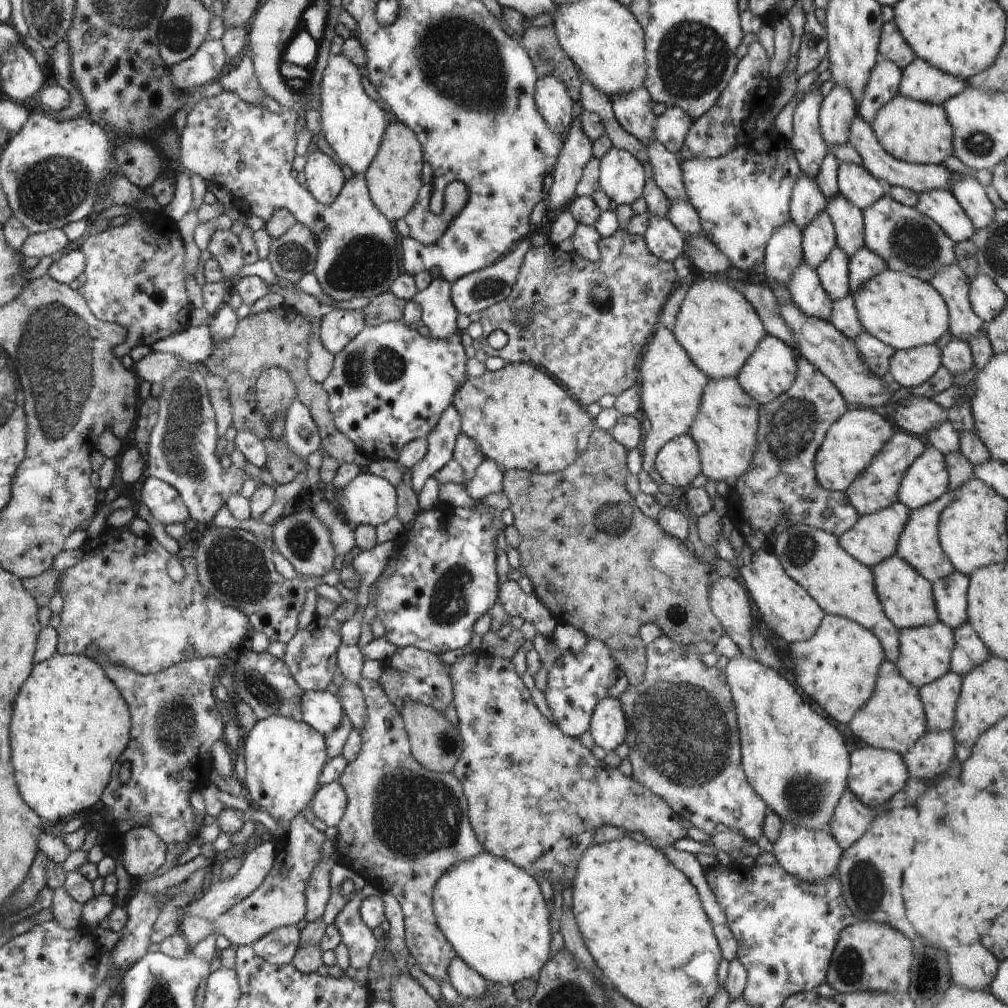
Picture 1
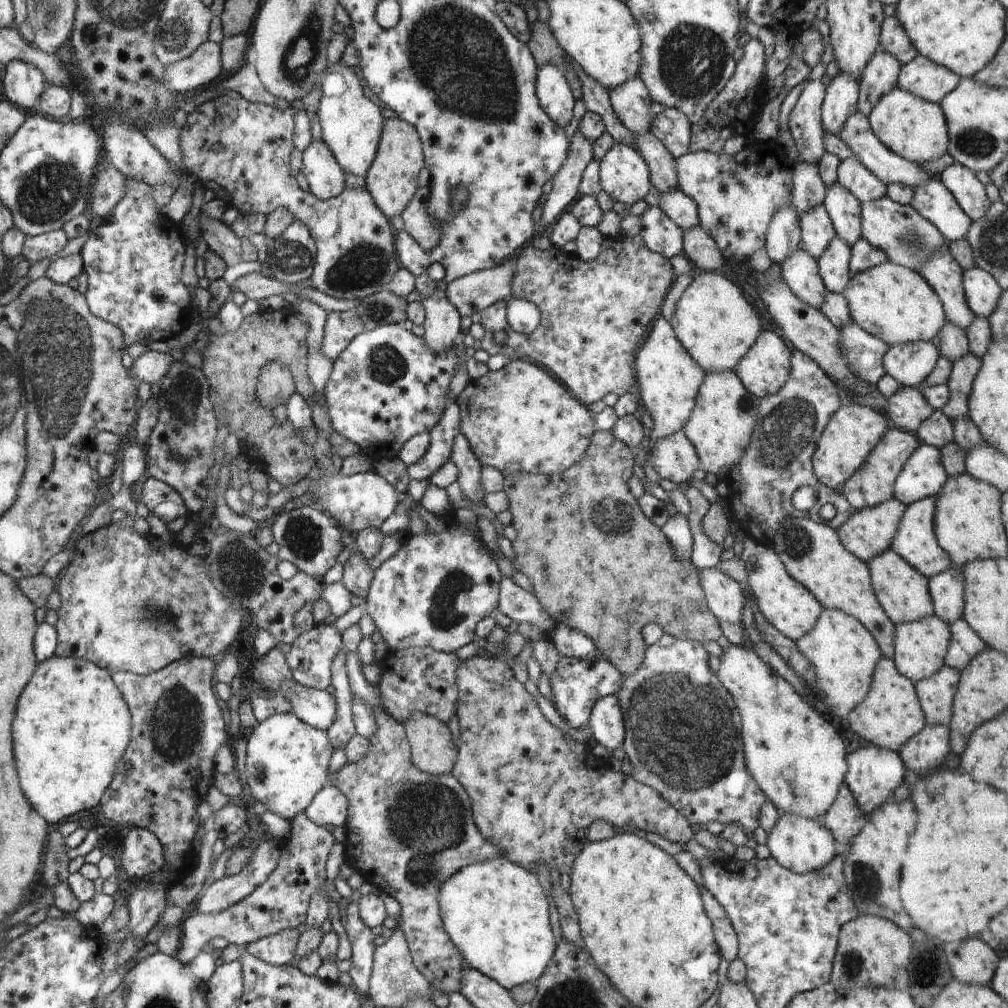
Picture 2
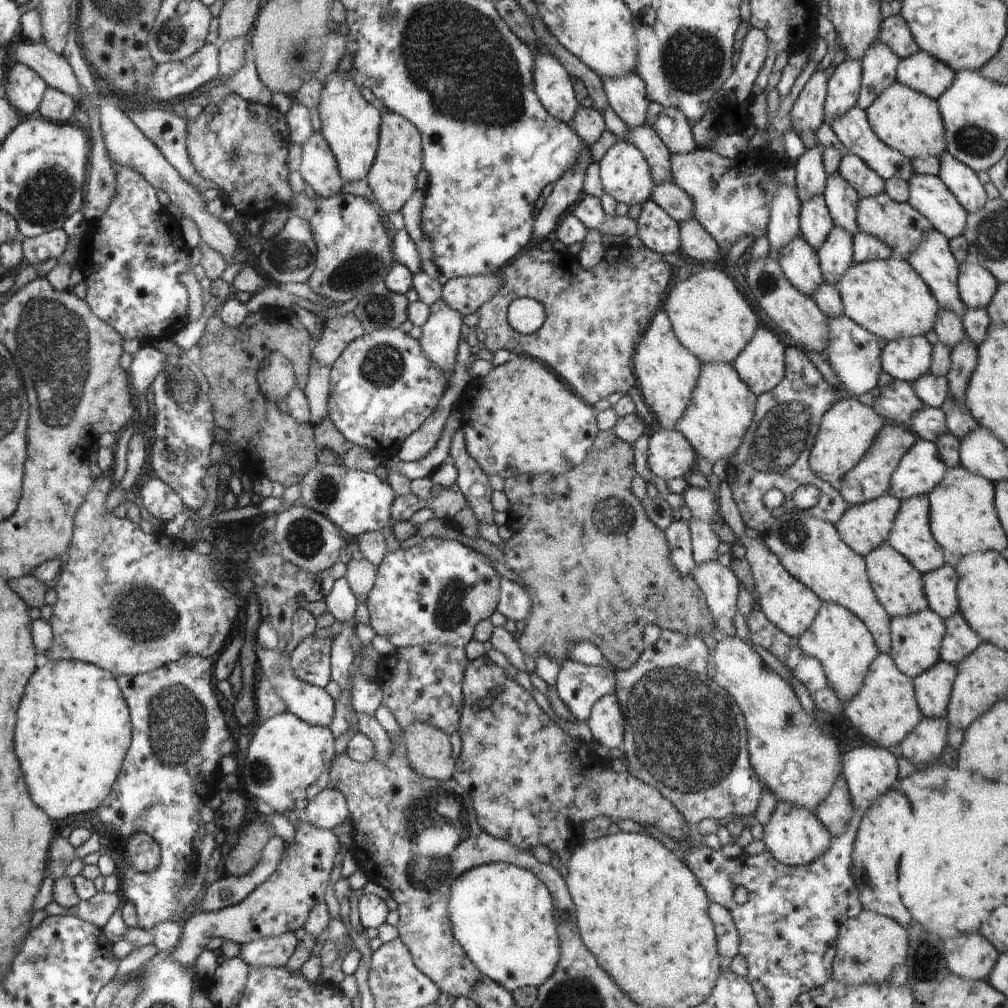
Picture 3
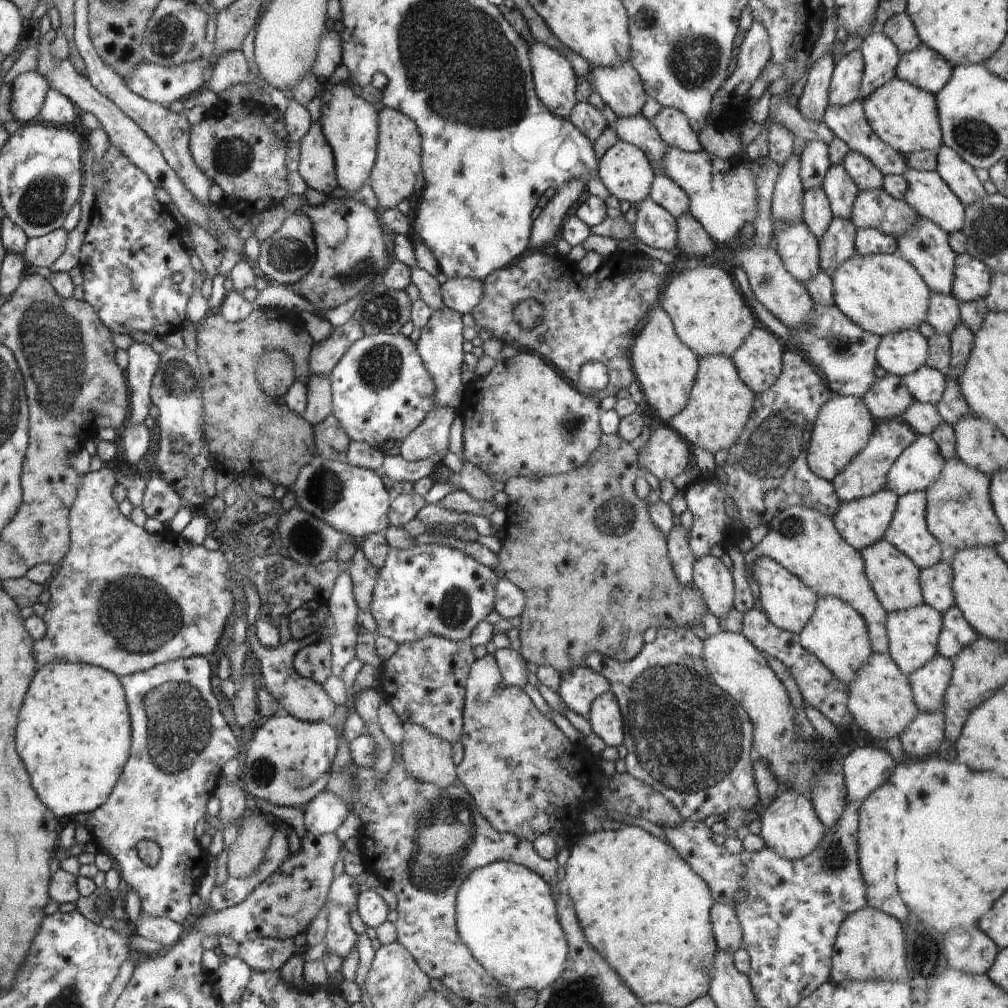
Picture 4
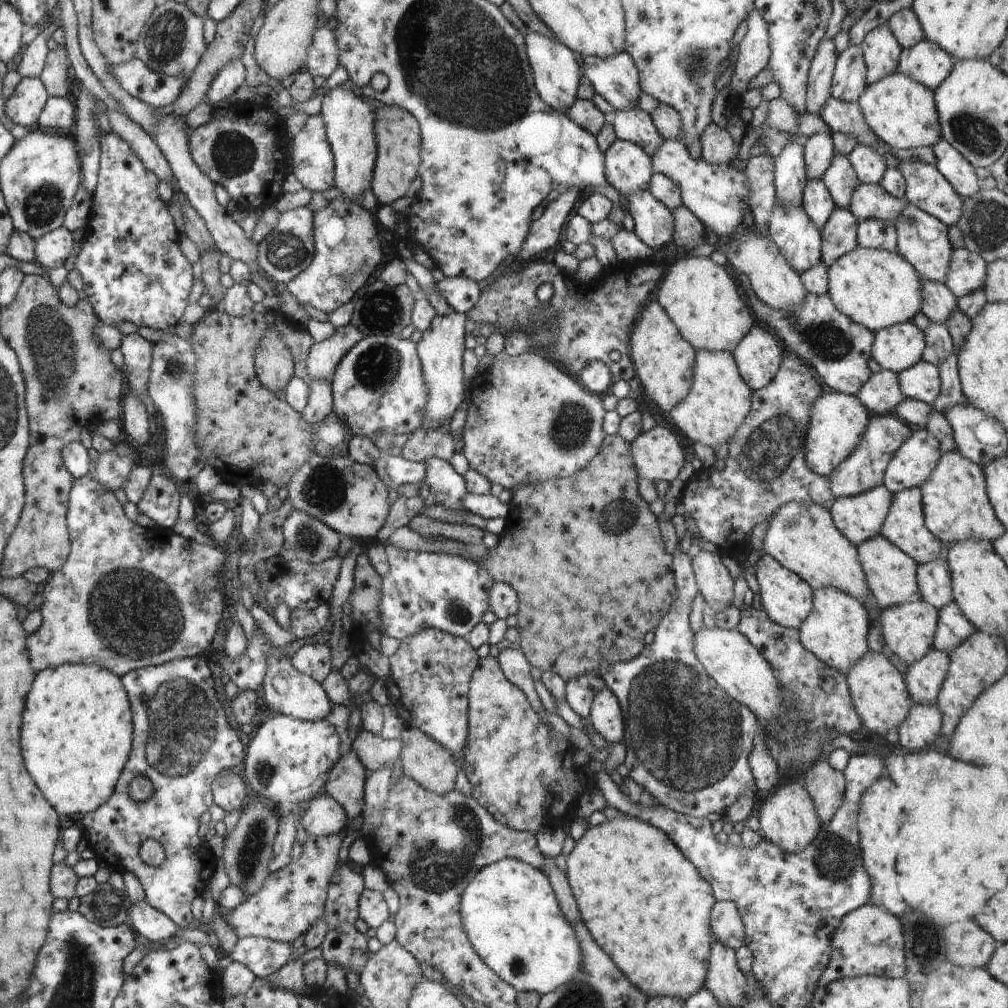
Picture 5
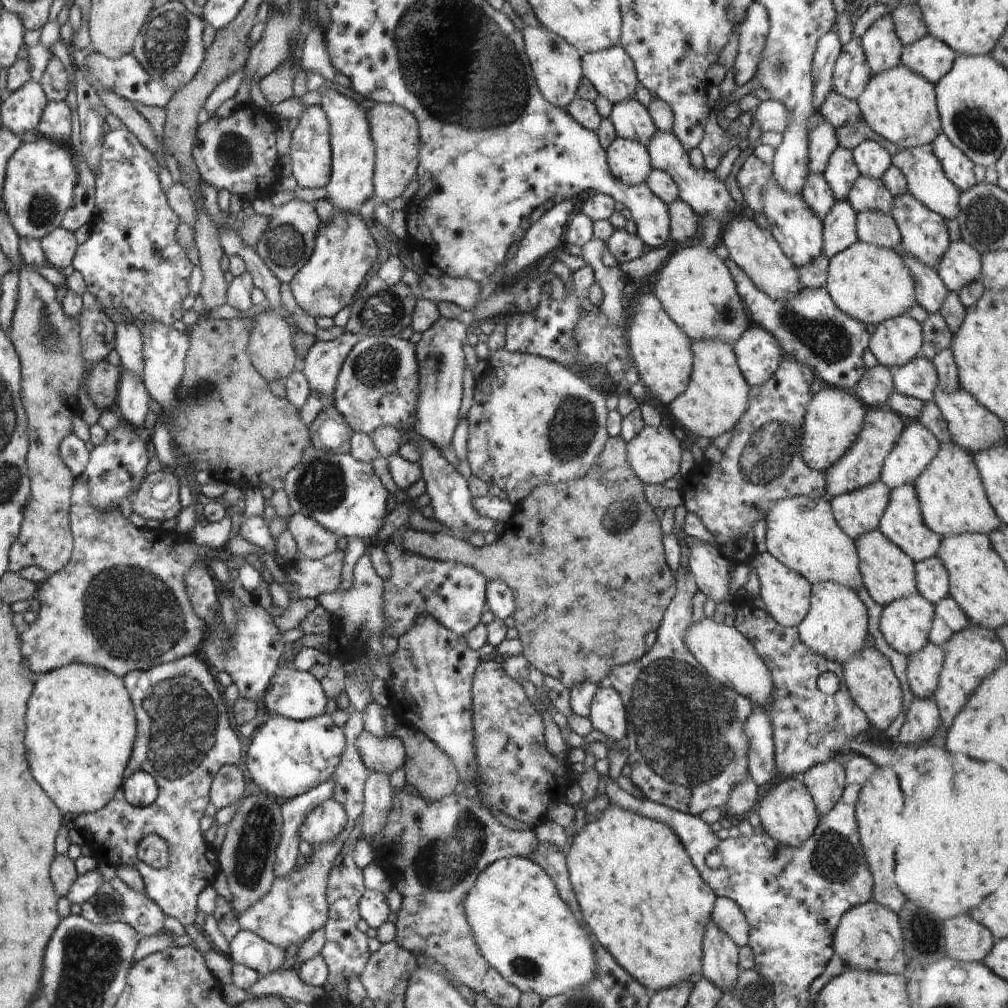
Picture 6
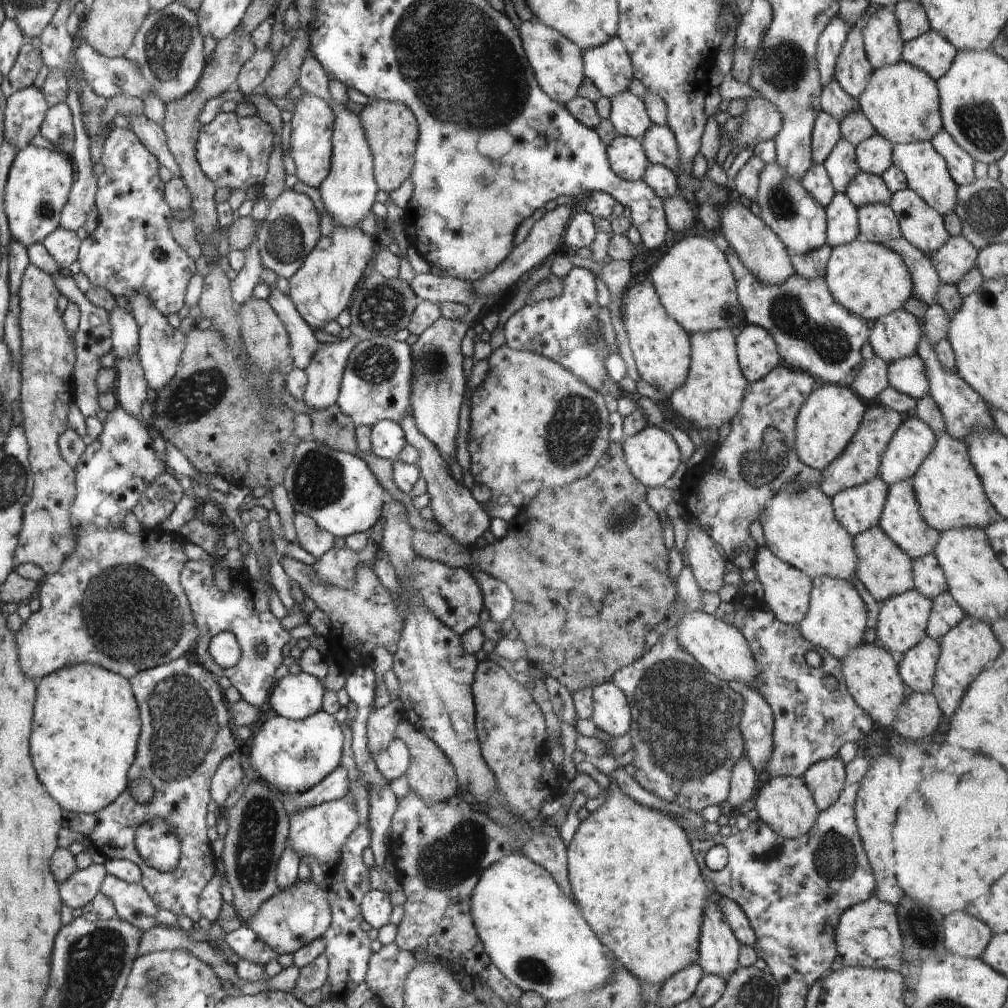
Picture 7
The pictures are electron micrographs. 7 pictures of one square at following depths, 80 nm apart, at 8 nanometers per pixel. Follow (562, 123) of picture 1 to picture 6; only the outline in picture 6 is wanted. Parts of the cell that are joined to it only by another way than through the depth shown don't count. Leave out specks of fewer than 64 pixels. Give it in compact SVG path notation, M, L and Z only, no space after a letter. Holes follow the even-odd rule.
M524 26L521 33L523 34L526 56L534 71L535 83L539 91L547 101L550 101L550 104L566 109L576 97L579 82L583 77L579 52L564 38L544 26Z

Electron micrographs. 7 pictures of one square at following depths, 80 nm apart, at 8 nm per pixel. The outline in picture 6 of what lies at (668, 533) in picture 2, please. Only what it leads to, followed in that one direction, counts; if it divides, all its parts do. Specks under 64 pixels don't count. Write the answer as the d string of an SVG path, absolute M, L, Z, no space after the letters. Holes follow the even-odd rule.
M680 567L677 570L677 591L675 596L672 597L666 612L662 616L660 626L657 631L657 639L653 644L653 647L646 651L642 658L639 658L636 662L629 662L623 665L614 665L613 669L606 676L606 682L614 690L618 691L621 696L624 708L626 710L626 716L629 722L629 729L626 731L624 738L624 746L628 751L627 764L631 768L631 775L629 778L633 784L641 791L641 794L648 800L661 805L682 811L689 815L699 816L708 810L708 808L722 808L729 802L731 790L734 786L742 784L747 780L749 776L749 770L747 769L747 754L749 751L749 736L744 730L746 719L753 713L751 702L738 694L736 691L725 687L721 682L714 680L707 670L694 658L694 655L687 649L685 645L685 632L687 628L693 623L693 596L698 590L695 578L691 575L691 572L686 572L685 569Z

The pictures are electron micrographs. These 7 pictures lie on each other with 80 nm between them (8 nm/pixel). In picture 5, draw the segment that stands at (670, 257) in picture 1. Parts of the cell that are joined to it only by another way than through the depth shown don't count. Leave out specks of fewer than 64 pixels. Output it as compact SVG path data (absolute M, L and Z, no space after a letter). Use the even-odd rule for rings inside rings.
M649 190L625 196L629 213L635 222L633 233L653 250L673 241L674 219L669 208L650 194Z

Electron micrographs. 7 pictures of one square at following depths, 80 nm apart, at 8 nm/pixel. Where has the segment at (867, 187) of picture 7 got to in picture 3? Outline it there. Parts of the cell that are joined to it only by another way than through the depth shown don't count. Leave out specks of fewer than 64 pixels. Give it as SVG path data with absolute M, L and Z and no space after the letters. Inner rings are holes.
M885 193L859 198L858 206L856 206L856 222L859 231L872 234L878 240L882 240L892 250L892 258L906 261L908 256L920 246L924 236L930 230L934 230L931 223L912 208L908 202L894 202Z

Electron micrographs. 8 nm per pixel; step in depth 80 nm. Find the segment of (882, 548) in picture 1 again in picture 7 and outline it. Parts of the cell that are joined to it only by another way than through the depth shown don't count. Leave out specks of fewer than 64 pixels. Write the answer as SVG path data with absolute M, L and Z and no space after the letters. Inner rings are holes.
M878 476L831 498L835 517L852 538L879 526L888 491L889 486Z

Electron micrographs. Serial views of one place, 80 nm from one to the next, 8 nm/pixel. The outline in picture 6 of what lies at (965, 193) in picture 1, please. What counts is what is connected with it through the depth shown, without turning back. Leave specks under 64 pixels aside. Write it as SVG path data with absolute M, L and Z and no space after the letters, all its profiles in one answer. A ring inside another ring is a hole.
M941 132L930 144L936 158L941 162L944 174L960 192L977 184L974 178L975 164L950 139Z

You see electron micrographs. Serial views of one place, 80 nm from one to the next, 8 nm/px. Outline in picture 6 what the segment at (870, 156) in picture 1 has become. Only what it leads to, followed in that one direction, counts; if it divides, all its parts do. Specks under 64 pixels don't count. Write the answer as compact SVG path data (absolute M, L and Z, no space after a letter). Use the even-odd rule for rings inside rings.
M834 89L830 91L818 110L823 120L828 121L835 129L863 120L857 101L839 95Z

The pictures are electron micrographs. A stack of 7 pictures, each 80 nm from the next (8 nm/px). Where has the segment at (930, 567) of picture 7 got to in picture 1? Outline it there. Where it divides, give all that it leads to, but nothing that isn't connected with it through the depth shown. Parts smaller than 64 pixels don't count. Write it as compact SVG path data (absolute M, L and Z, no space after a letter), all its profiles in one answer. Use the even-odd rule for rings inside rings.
M953 571L947 578L933 584L933 598L936 613L940 622L952 631L967 623L967 591L969 590L969 576Z

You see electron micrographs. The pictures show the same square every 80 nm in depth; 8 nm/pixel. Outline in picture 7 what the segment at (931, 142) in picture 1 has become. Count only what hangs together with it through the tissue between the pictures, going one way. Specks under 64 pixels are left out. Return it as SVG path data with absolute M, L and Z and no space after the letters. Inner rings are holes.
M901 60L873 71L866 90L857 100L876 134L887 138L893 145L929 141L943 129L936 81L906 61Z

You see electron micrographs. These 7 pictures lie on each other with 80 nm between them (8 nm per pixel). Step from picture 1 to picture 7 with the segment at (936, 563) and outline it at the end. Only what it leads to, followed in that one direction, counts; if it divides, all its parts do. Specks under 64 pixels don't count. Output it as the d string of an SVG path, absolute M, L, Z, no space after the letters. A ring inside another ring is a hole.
M900 481L889 486L879 527L911 559L925 557L928 553L934 552L940 536L940 533L932 528L920 514L920 507L916 502L914 488L910 481Z

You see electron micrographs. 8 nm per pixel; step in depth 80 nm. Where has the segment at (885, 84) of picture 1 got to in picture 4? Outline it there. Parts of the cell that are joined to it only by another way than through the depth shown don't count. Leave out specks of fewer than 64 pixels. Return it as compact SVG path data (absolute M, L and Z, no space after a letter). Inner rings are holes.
M879 28L870 33L861 43L864 70L859 90L860 102L869 97L878 87L896 78L900 52L896 45Z

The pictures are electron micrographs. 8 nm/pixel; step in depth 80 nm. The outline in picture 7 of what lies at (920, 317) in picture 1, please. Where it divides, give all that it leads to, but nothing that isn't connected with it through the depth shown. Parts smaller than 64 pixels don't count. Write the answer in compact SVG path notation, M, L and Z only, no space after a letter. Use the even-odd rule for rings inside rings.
M861 237L854 239L831 250L826 268L824 279L835 301L869 323L902 309L904 303L914 296L909 268L896 251L882 243Z

